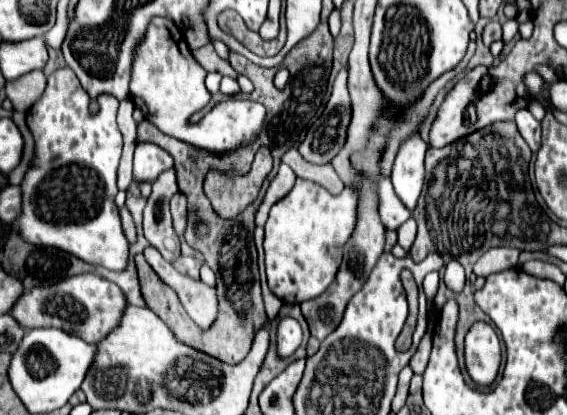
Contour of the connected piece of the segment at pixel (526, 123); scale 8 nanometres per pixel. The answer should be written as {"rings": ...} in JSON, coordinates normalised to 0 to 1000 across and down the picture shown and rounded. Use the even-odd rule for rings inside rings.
{"rings":[[[926,260],[910,275],[910,299],[917,328],[928,337],[928,347],[940,369],[945,369],[956,349],[954,294],[945,289],[937,270]]]}

